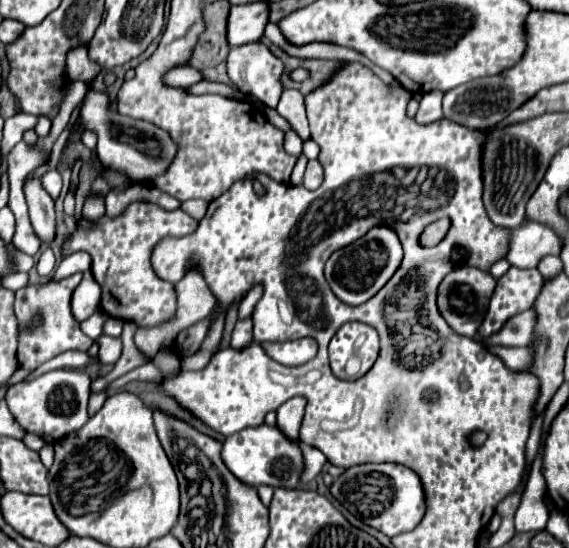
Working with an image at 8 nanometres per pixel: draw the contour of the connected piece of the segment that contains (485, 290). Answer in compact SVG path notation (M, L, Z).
M480 276L484 282L464 282L438 286L438 310L448 326L462 336L476 336L476 330L486 314L488 298L496 286L492 276Z

